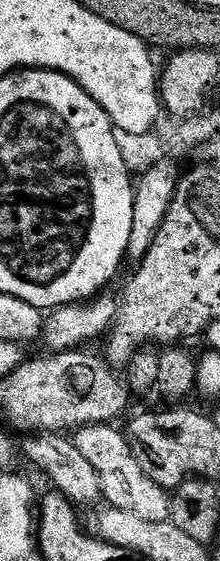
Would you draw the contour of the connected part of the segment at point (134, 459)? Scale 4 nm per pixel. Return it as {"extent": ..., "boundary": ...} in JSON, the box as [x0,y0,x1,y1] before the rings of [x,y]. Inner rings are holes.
{"extent":[74,424,172,522],"boundary":[[[112,424],[82,426],[75,431],[74,441],[78,452],[90,460],[94,472],[103,485],[103,497],[111,505],[134,512],[142,520],[166,522],[172,516],[172,499],[169,491],[162,489],[158,483],[144,471],[144,463],[138,457],[133,443],[129,442],[123,429],[115,430]],[[133,450],[133,451],[132,451]]]}

